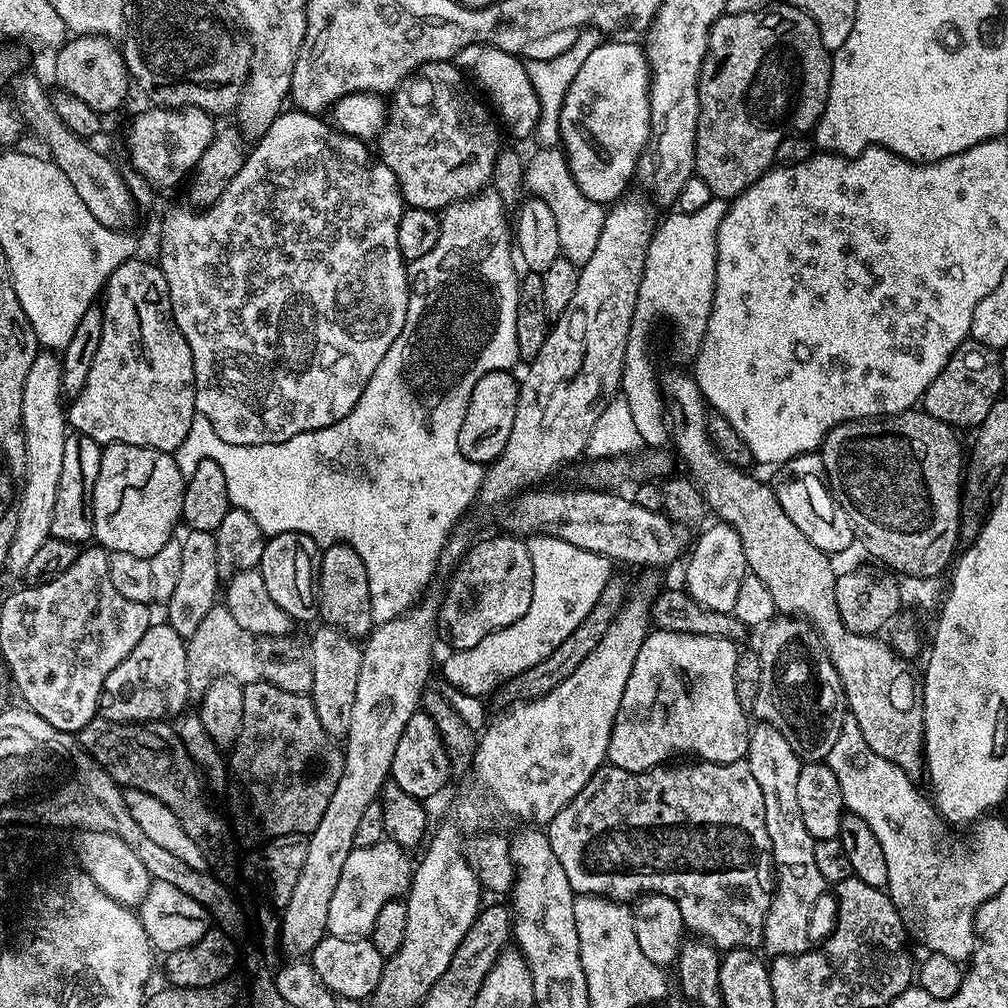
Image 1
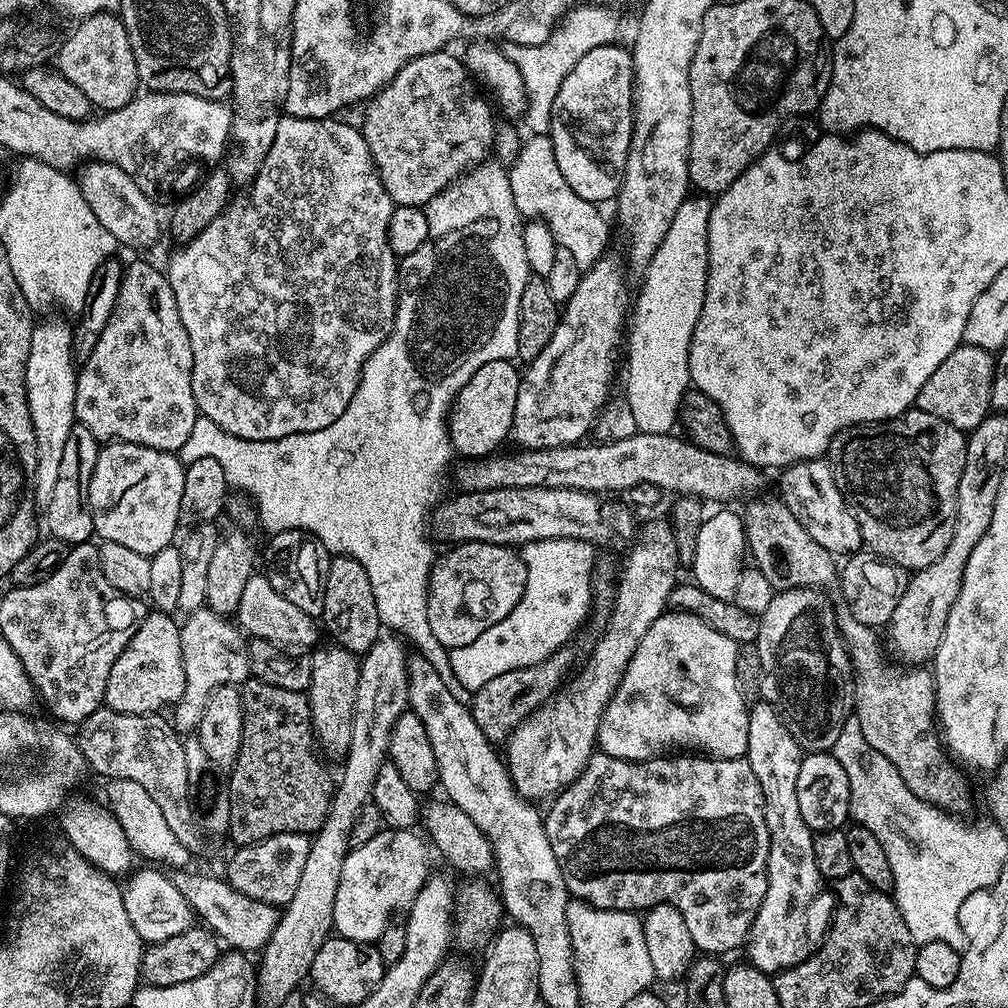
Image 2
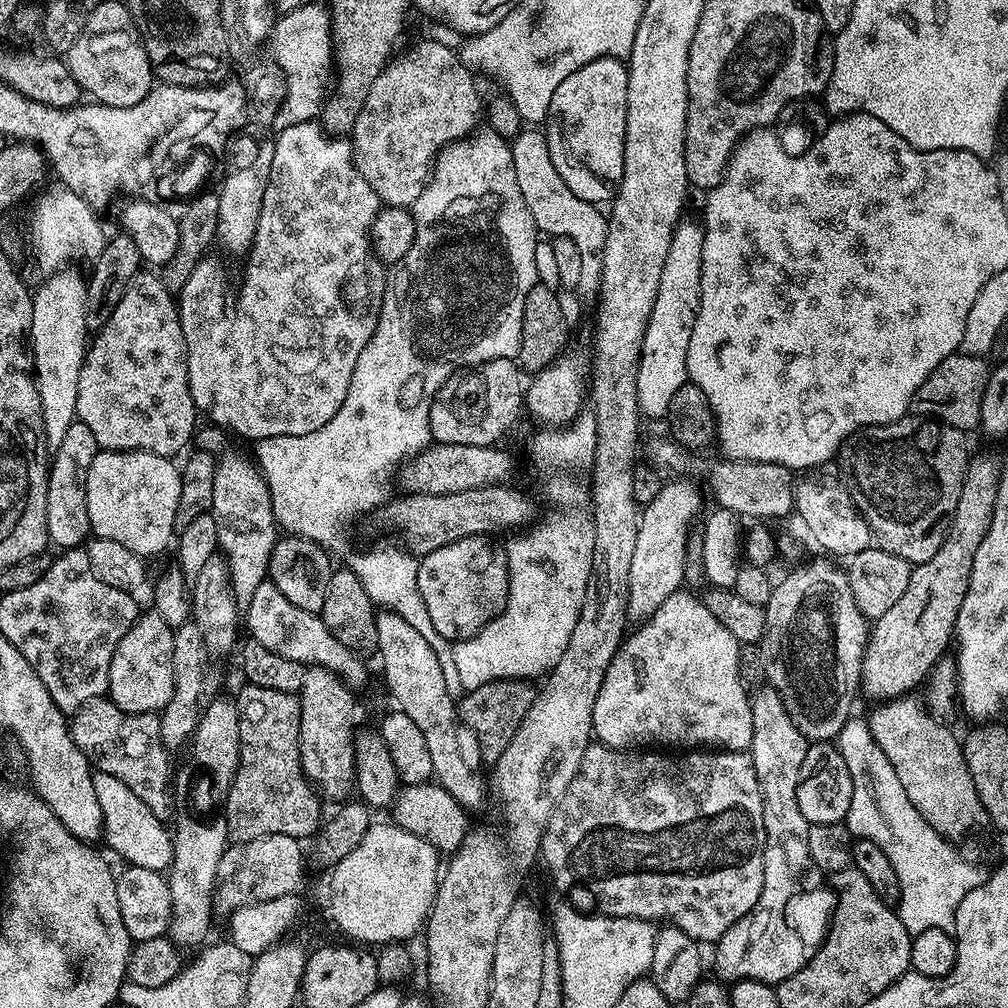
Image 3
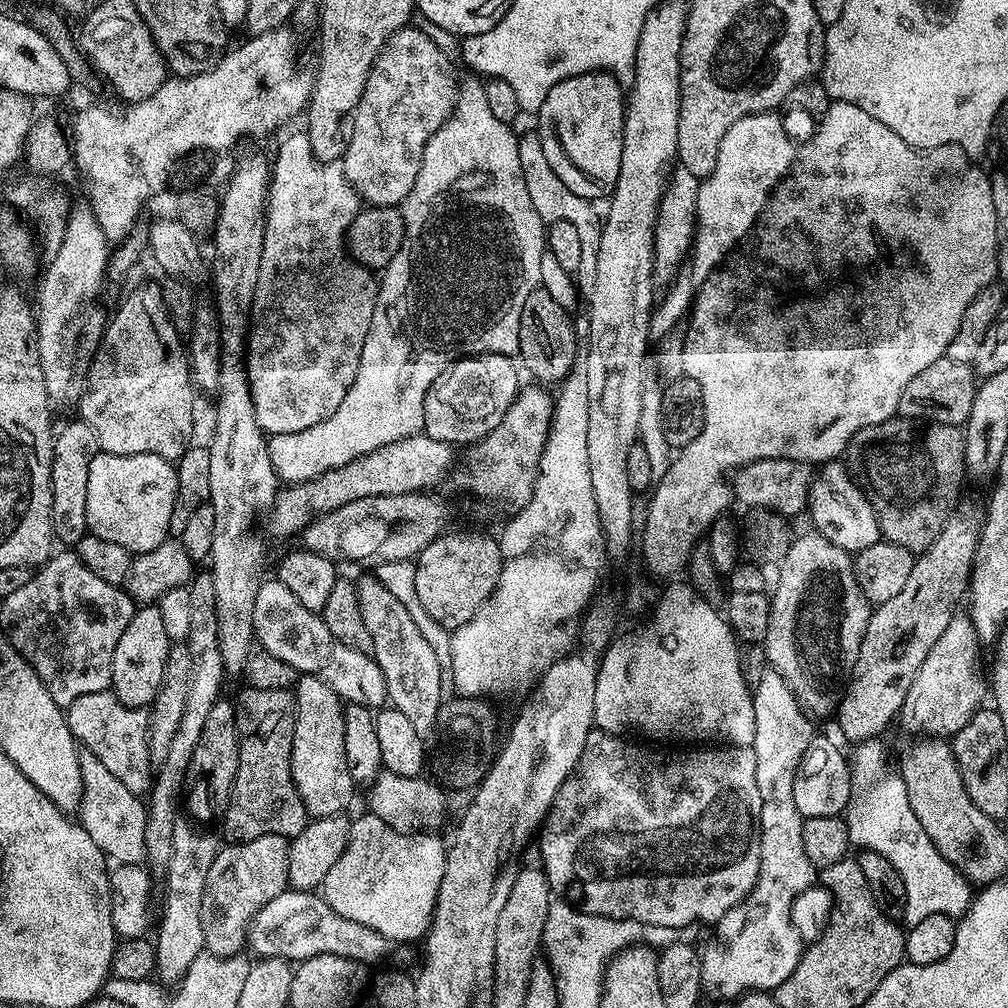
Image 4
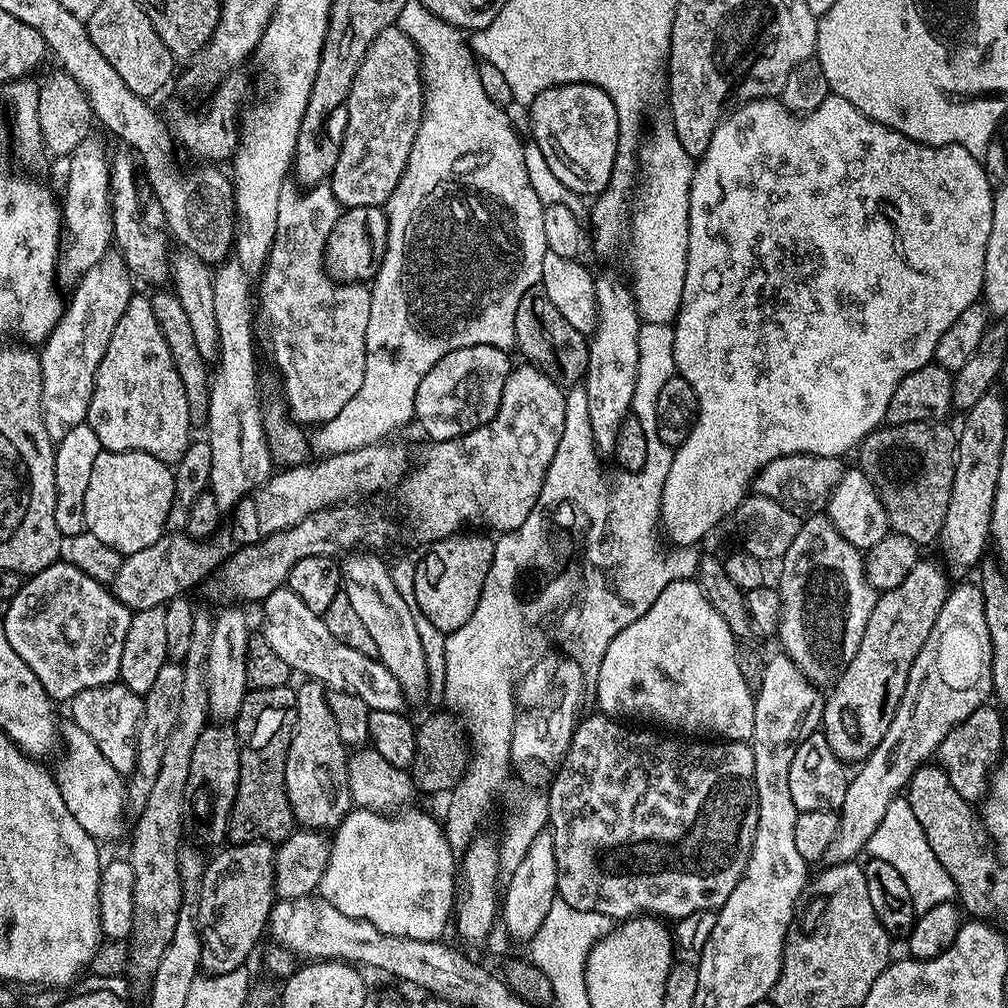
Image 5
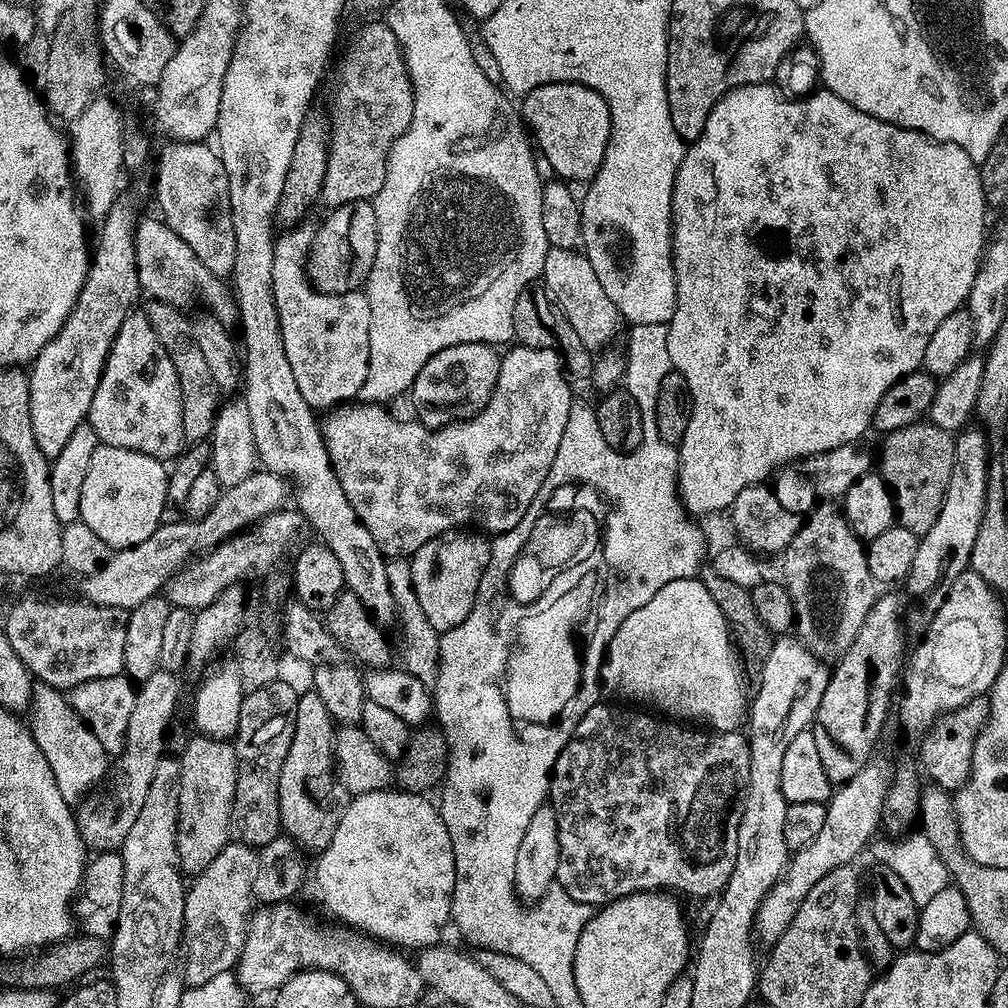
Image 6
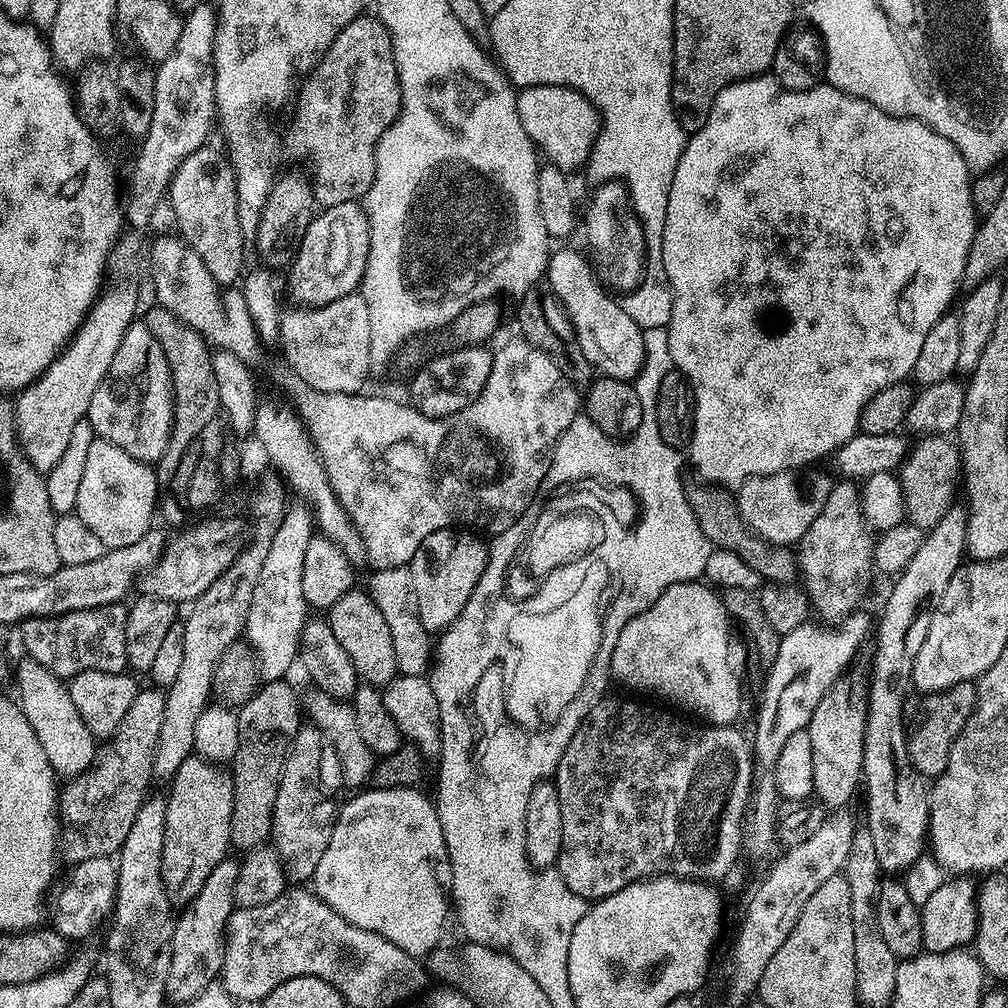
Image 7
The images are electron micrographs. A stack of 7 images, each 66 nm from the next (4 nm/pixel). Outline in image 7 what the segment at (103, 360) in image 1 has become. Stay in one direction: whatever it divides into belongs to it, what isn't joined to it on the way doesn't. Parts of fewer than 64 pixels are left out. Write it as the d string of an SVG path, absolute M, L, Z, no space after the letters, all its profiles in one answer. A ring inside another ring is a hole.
M133 322L126 330L118 346L118 354L114 354L110 362L106 378L102 378L98 390L94 390L94 398L90 398L86 419L99 439L126 450L130 458L138 458L149 466L155 465L162 458L170 442L172 429L172 379L166 354L162 354L162 346L158 346L158 338L154 338L154 334L150 334L150 330L146 330L142 322Z

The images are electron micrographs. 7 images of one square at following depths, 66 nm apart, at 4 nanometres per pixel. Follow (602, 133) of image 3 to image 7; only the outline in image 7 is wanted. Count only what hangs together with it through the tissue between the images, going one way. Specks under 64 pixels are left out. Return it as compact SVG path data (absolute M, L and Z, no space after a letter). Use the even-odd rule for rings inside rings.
M532 84L517 91L515 104L518 106L522 130L530 134L532 143L543 155L544 152L548 155L545 156L547 163L569 174L575 173L575 168L583 169L587 165L600 133L600 113L582 93L572 88Z

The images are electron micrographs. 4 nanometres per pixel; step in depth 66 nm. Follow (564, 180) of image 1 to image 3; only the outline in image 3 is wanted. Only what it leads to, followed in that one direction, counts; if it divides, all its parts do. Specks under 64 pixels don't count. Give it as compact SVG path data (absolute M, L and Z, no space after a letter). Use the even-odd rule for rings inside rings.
M524 128L522 129L518 135L511 141L512 145L512 157L514 158L514 170L517 175L517 181L519 190L522 191L522 198L526 201L527 209L530 210L531 216L535 220L536 229L539 233L546 235L547 237L553 236L566 236L570 238L572 242L576 246L578 246L578 254L581 255L581 277L579 279L580 287L578 289L579 295L582 294L584 297L588 298L592 295L592 297L599 291L599 285L601 280L601 270L602 270L602 255L606 246L606 230L608 229L608 219L607 215L602 211L600 212L597 208L599 208L593 201L588 201L584 199L578 198L576 194L572 190L570 190L570 186L566 185L566 182L563 181L561 174L558 173L558 170L554 167L553 159L550 158L549 152L549 144L548 139L545 138L545 134L541 129L538 128Z

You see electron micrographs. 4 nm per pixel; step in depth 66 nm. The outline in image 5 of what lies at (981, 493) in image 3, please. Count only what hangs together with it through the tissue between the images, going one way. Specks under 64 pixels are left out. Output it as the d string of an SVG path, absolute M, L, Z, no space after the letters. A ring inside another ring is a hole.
M917 559L914 570L902 578L894 590L877 595L876 605L870 614L870 622L866 622L866 630L862 634L862 642L858 642L858 654L850 658L844 673L831 685L824 702L824 718L822 731L826 742L830 742L830 750L839 760L845 762L863 762L886 738L886 730L890 730L890 722L894 722L894 714L898 710L898 702L902 702L902 694L906 690L906 682L910 678L910 666L914 666L914 658L918 658L918 650L930 638L930 630L934 630L934 622L942 610L950 591L949 573L943 563L935 564L932 560Z

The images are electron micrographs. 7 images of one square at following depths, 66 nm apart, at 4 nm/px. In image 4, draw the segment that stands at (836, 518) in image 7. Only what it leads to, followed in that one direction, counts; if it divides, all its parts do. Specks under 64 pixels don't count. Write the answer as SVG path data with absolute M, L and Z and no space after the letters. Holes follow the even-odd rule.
M808 530L805 536L797 535L778 565L776 589L771 589L770 630L762 642L771 671L778 673L790 686L794 698L809 717L831 717L840 707L840 697L866 634L872 608L856 581L853 557L846 550L834 546L825 536Z

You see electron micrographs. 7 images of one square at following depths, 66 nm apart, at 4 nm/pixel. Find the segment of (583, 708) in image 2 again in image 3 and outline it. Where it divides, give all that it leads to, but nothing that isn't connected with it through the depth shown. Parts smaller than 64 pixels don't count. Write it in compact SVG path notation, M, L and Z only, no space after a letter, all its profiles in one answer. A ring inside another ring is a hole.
M676 478L673 484L665 483L654 502L643 505L638 526L638 538L634 542L634 554L630 557L630 586L628 587L629 621L643 622L670 598L681 591L684 584L684 559L688 533L693 531L692 519L700 512L700 492L688 480Z

